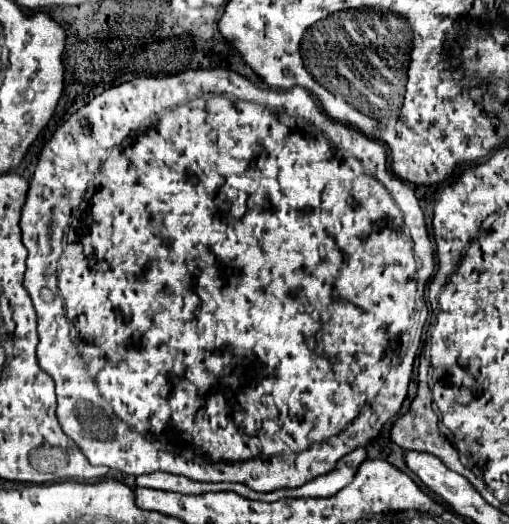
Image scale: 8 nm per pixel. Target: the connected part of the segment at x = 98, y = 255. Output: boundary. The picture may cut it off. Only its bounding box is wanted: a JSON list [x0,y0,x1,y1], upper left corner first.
[20,68,434,492]

